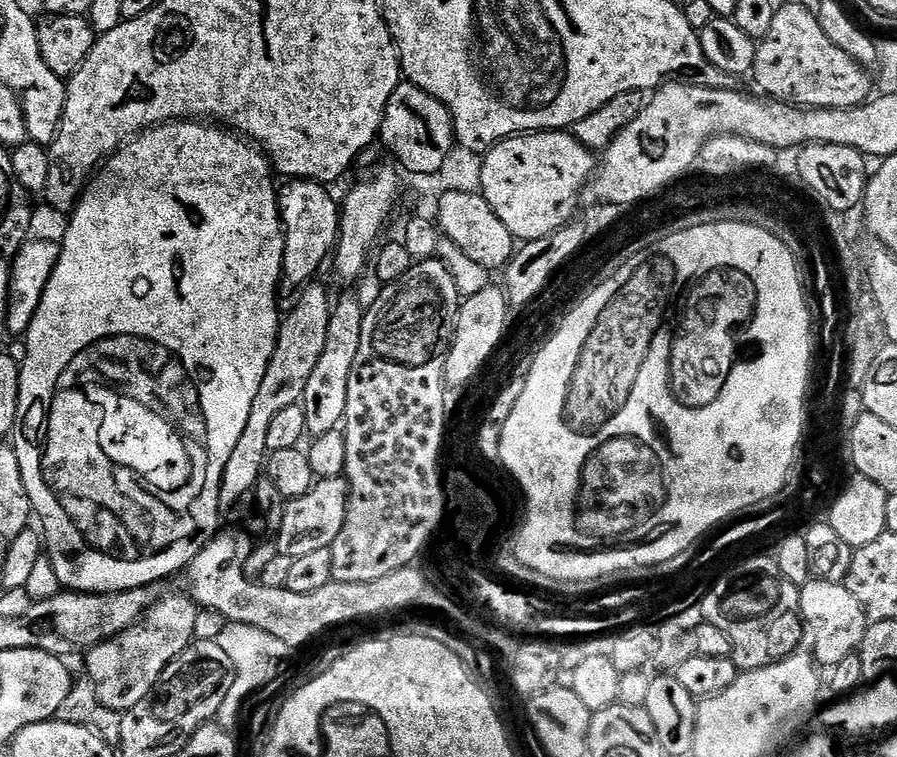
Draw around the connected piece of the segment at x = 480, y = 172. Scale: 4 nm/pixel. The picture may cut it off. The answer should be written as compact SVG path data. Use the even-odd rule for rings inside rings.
M533 132L530 136L511 136L509 140L500 140L494 147L479 153L474 187L504 233L509 237L527 238L554 226L565 215L564 191L567 188L569 191L577 175L576 158L578 151L575 145L568 140L567 135L560 132Z

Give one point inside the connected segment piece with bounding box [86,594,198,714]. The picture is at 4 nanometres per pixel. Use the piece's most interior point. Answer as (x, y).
(123, 669)

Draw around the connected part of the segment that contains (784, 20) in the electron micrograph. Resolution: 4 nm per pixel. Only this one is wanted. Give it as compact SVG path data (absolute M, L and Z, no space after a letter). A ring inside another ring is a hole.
M780 4L774 14L774 22L767 31L763 40L755 45L754 54L750 58L747 75L754 78L757 89L760 88L765 97L797 106L809 108L853 108L869 99L868 76L869 73L861 68L856 60L850 58L822 30L815 11L811 7L803 8L800 4Z

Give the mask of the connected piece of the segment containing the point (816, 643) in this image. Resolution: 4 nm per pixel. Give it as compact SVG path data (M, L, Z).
M811 578L799 585L798 591L800 593L798 611L810 640L812 636L811 651L814 653L817 665L828 668L851 657L859 649L870 623L864 614L864 608L858 606L854 594L850 594L850 590L846 590L843 583L835 580Z

